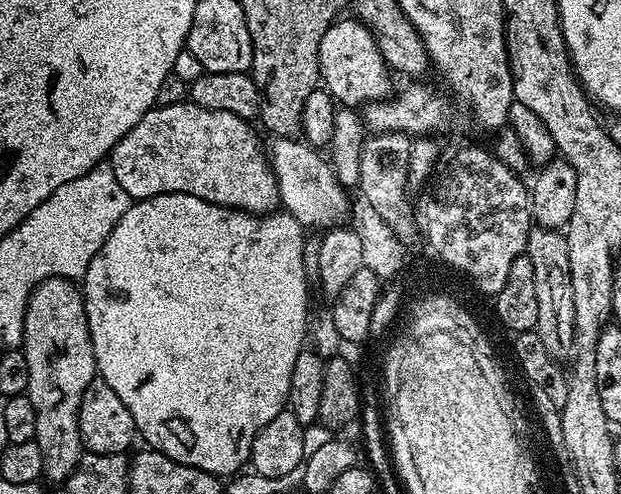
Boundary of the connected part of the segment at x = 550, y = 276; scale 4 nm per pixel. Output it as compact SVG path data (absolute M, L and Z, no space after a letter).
M533 226L528 233L525 256L534 268L534 283L538 294L537 327L540 339L550 355L567 360L575 350L576 316L574 315L574 286L571 284L569 245L564 234L547 226Z

